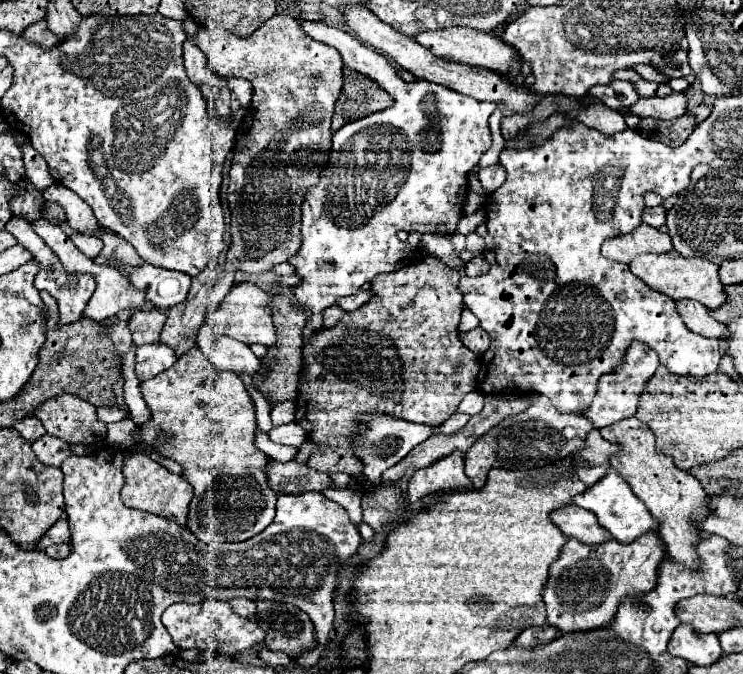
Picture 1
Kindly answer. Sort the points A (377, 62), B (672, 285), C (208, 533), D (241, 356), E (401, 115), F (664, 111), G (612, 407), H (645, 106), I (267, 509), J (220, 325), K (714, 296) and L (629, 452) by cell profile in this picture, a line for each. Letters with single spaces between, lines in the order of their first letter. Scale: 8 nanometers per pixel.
A E
B K
C I
D
F H
G
J
L

